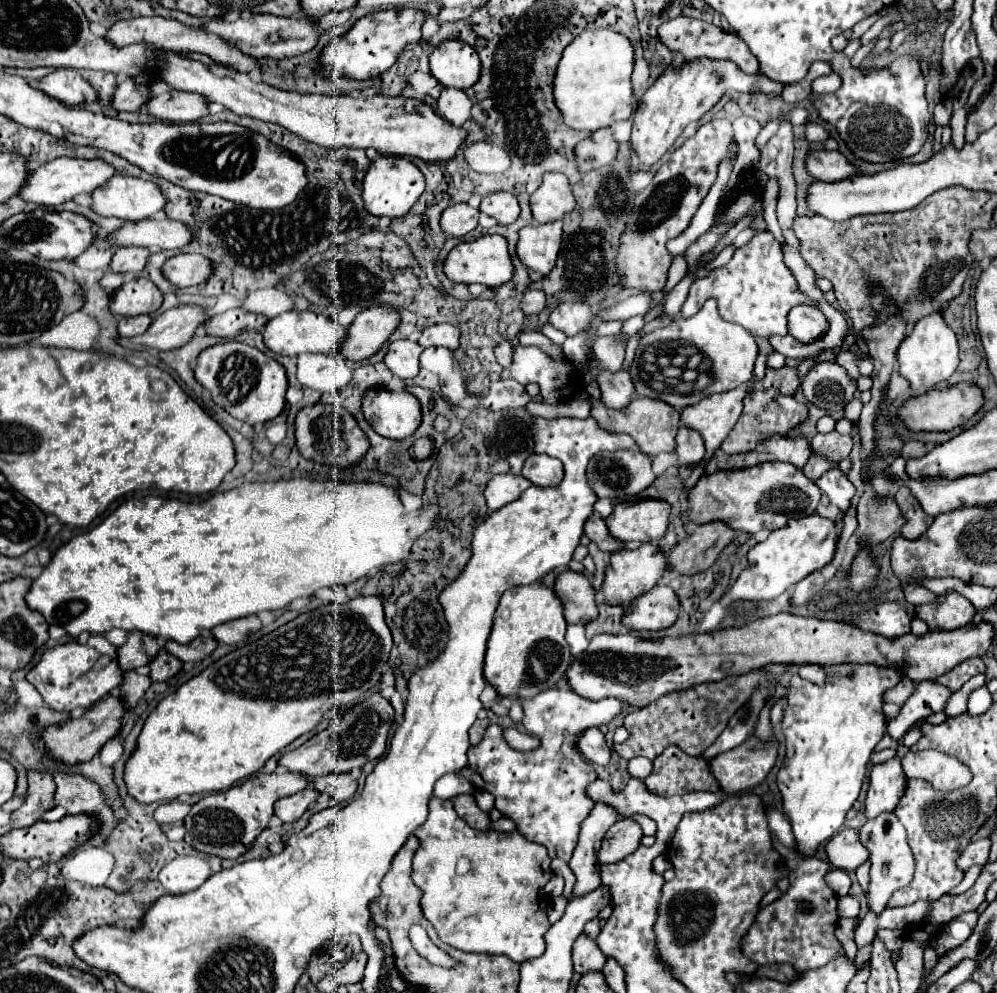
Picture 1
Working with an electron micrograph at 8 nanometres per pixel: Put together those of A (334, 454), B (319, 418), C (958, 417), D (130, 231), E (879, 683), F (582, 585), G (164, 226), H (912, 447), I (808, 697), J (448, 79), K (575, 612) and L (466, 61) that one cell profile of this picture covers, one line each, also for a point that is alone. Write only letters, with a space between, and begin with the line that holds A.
A B
C
D G
E I
F K
H
J L

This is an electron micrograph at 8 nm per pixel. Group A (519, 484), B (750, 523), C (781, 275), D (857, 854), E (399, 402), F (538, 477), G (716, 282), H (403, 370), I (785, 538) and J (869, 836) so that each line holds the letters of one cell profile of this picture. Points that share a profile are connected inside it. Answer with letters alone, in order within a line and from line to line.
A
B
C G
D
E
F
H
I
J

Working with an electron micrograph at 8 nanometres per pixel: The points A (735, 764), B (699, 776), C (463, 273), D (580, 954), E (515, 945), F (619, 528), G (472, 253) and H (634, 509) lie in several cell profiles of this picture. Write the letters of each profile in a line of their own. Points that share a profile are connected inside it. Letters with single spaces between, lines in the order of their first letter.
A
B
C G
D
E
F H

